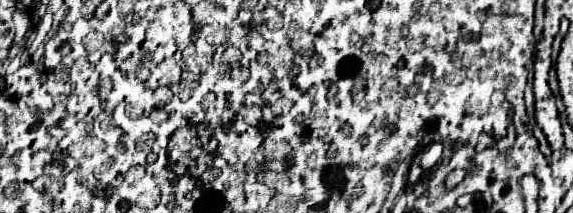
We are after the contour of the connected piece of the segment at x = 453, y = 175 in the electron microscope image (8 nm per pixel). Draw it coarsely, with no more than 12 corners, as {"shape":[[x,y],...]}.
{"shape":[[455,169],[448,174],[446,192],[456,187],[465,178],[467,171]]}

